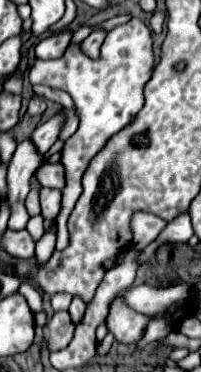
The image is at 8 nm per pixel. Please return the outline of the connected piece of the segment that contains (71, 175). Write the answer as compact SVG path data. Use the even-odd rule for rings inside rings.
M128 20L112 28L102 44L102 54L98 60L90 60L82 54L80 46L70 46L60 60L36 60L28 72L32 86L42 84L50 88L60 88L68 92L76 104L80 126L64 144L62 164L66 166L66 188L62 190L62 210L56 218L58 222L58 244L56 250L64 250L68 244L68 216L82 194L82 174L86 172L90 160L102 150L108 138L128 126L138 110L144 106L142 88L150 80L154 66L152 52L152 32L142 20Z

